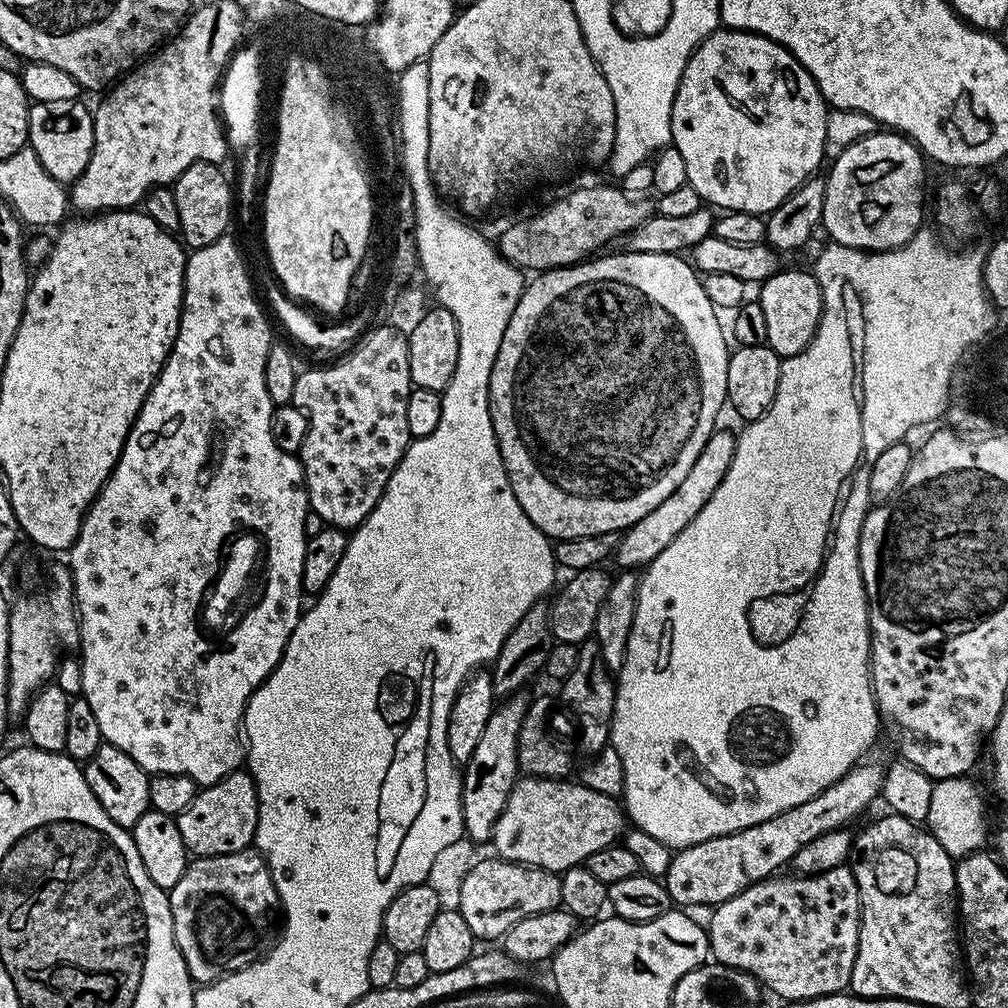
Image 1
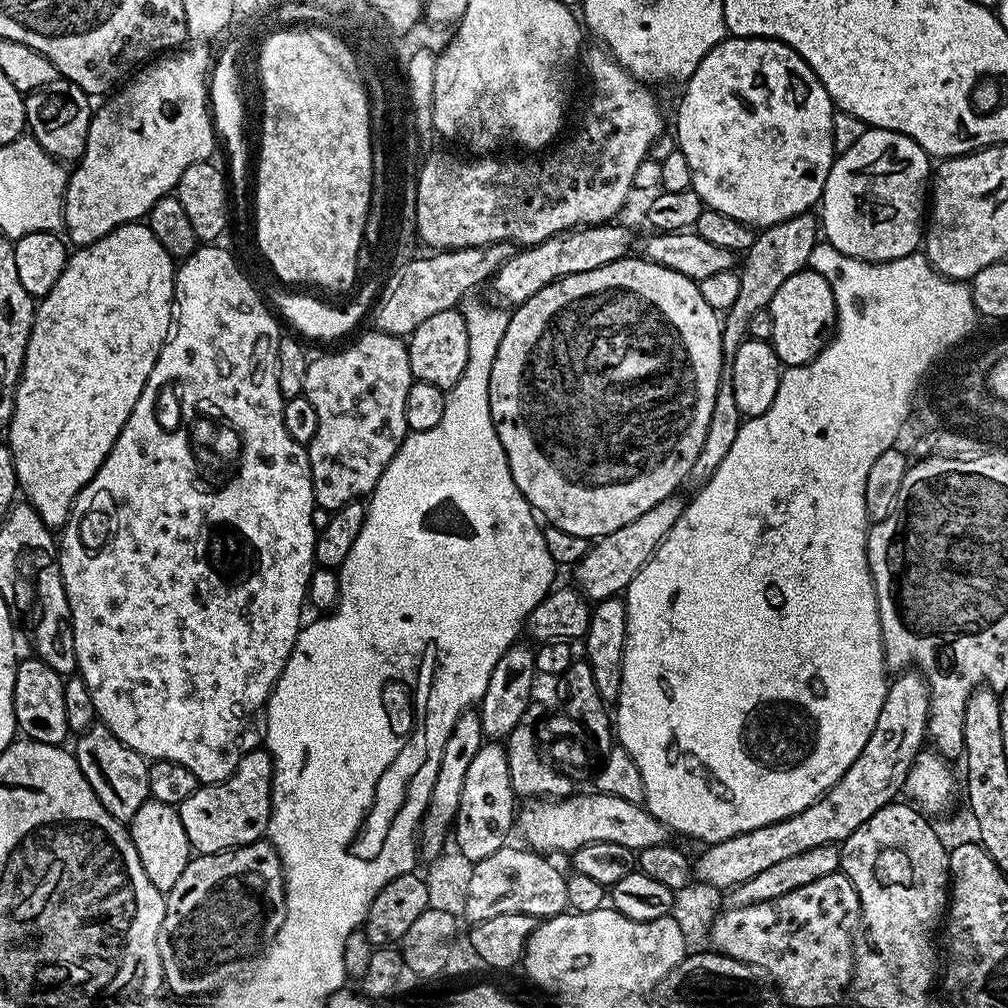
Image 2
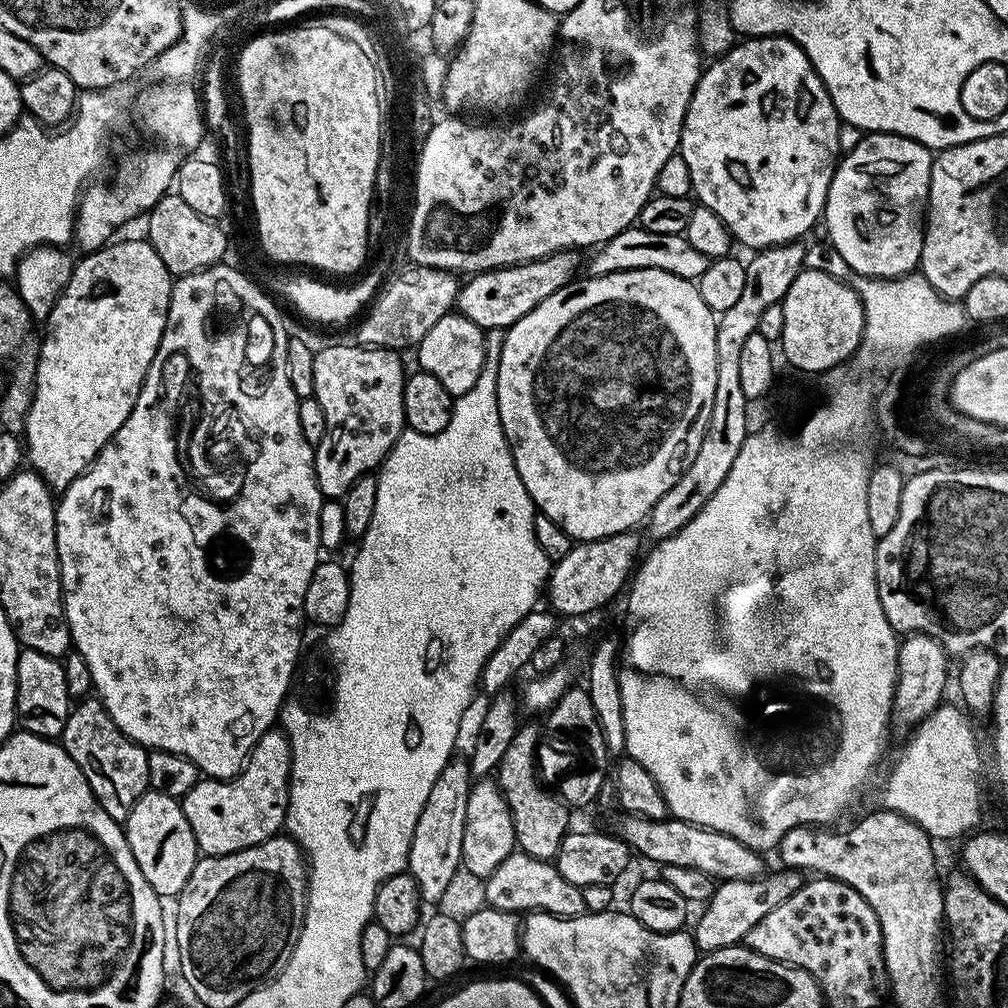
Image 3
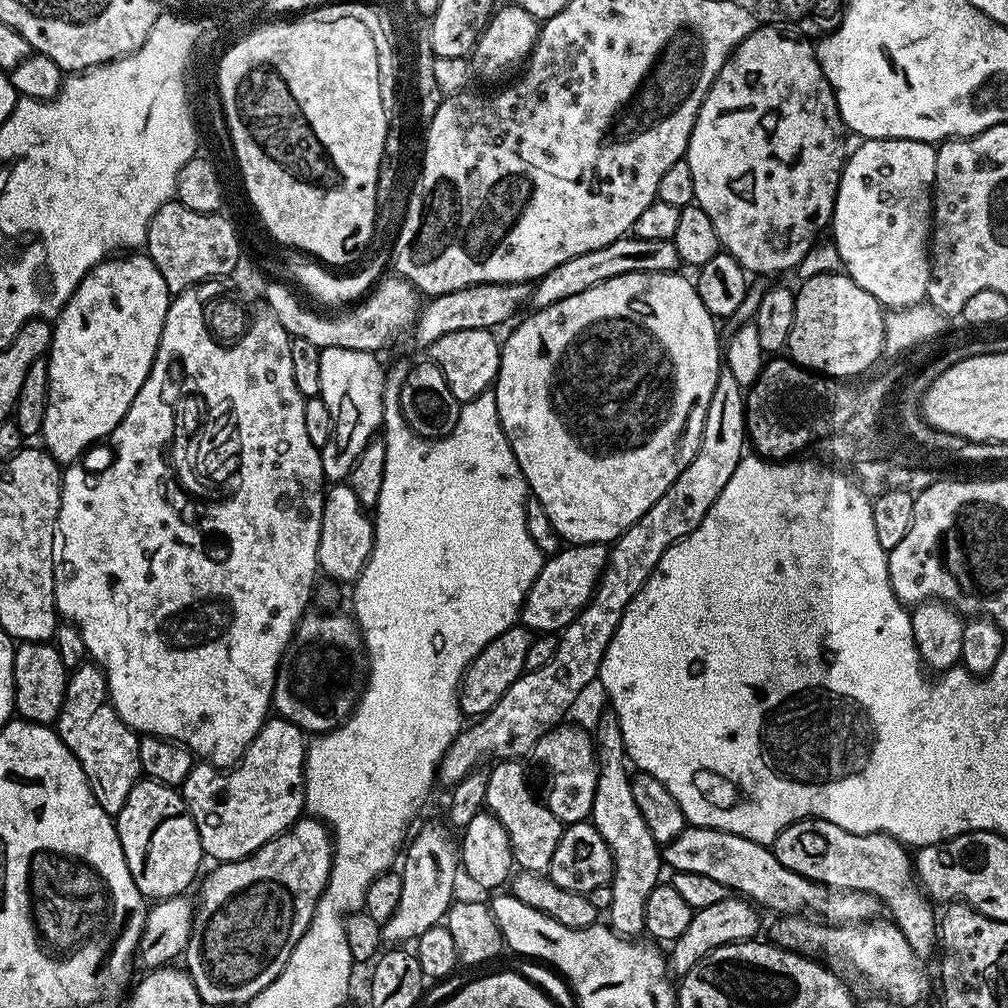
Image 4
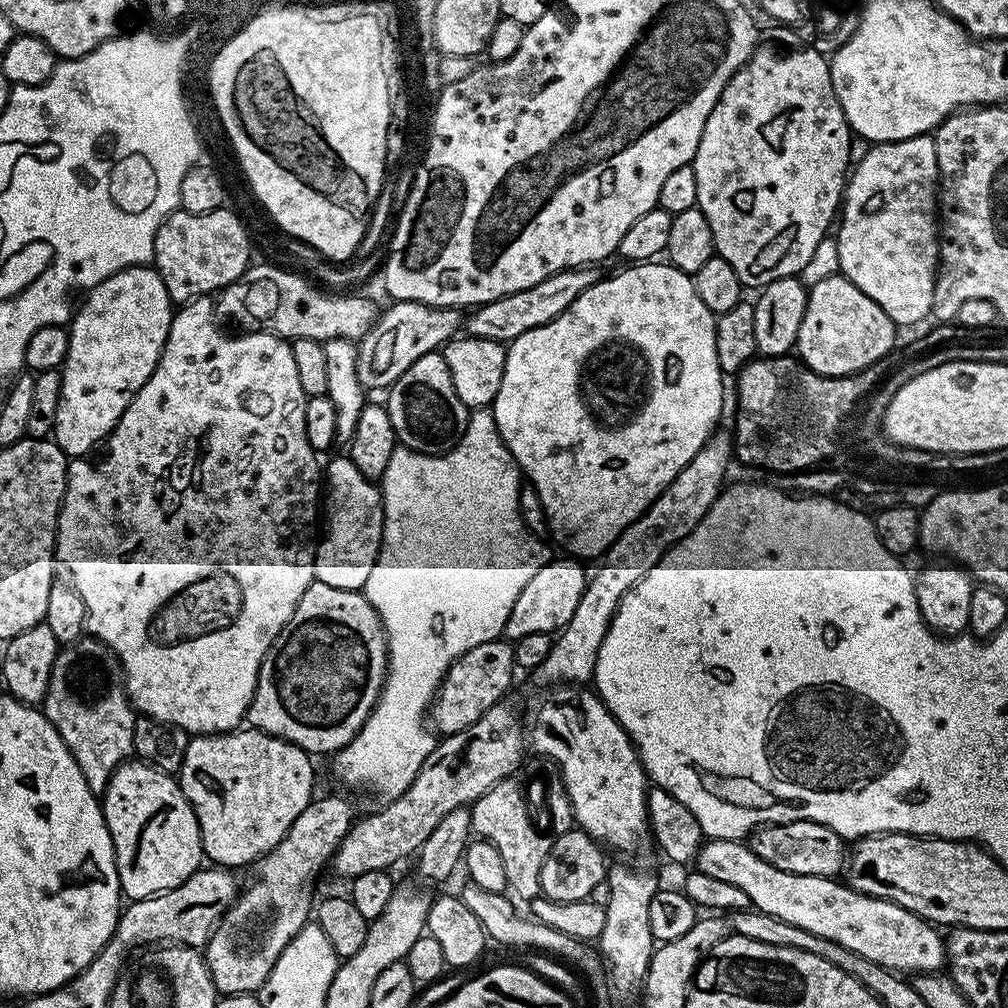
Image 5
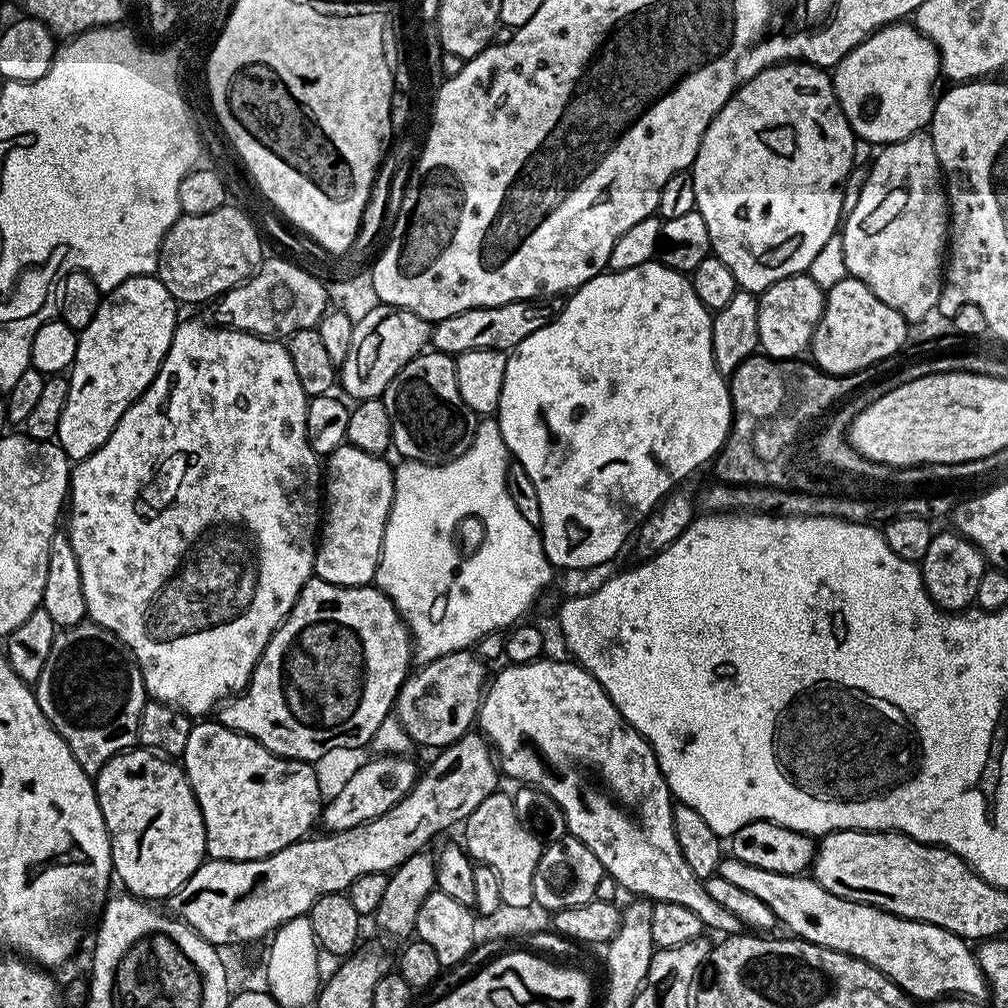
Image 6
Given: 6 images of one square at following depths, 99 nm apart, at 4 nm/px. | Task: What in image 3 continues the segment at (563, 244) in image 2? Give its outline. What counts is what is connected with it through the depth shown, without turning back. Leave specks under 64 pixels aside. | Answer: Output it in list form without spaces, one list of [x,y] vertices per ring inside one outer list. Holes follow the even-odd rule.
[[[576,250],[555,252],[541,260],[525,260],[523,264],[511,264],[505,268],[469,275],[461,283],[460,293],[456,295],[455,311],[485,330],[507,330],[514,322],[518,322],[518,318],[526,318],[526,314],[530,314],[538,302],[546,302],[554,290],[562,290],[562,286],[577,279],[579,272],[576,271],[582,268],[580,256],[581,253]]]

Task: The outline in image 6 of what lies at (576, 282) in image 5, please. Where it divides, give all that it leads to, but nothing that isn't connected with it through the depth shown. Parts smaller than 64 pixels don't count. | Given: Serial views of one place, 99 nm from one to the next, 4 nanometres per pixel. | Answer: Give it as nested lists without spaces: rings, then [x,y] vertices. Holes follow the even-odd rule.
[[[512,300],[508,304],[486,306],[462,310],[462,314],[454,314],[450,318],[442,318],[432,324],[431,347],[447,356],[458,357],[466,350],[498,350],[508,352],[522,342],[522,338],[530,338],[534,330],[548,323],[550,312],[546,309],[536,309],[536,300]]]

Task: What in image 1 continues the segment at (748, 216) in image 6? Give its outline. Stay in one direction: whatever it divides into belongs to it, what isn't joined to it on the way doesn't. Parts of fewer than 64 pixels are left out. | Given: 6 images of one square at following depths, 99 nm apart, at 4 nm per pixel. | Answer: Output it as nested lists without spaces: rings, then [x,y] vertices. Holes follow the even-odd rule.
[[[717,30],[711,32],[694,49],[680,75],[678,90],[674,94],[674,102],[672,103],[671,147],[676,148],[678,154],[682,154],[682,158],[686,161],[688,184],[694,186],[694,190],[698,190],[701,201],[707,202],[717,209],[720,207],[720,210],[749,212],[764,216],[773,212],[786,198],[790,198],[790,194],[794,194],[794,190],[798,190],[798,186],[802,186],[811,176],[817,175],[821,171],[820,163],[826,160],[824,143],[826,142],[826,122],[829,111],[829,105],[826,103],[824,95],[821,94],[820,88],[816,85],[816,79],[799,64],[796,57],[783,44],[778,44],[775,40],[765,36],[759,36],[756,32]]]

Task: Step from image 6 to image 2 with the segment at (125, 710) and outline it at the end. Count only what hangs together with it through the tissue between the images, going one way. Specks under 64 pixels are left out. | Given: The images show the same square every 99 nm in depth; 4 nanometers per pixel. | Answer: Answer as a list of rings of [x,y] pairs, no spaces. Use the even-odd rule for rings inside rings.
[[[99,722],[91,724],[85,732],[79,733],[75,740],[74,755],[76,761],[86,778],[86,782],[90,782],[90,790],[94,790],[98,802],[115,820],[130,822],[134,818],[134,814],[138,814],[138,810],[142,810],[142,806],[150,798],[148,794],[149,761],[139,756],[130,746],[126,746],[105,724]]]

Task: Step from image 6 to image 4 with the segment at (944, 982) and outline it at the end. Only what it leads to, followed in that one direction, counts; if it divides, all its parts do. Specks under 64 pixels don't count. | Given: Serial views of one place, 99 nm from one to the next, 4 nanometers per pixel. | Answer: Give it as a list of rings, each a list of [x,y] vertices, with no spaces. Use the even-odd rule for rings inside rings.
[[[686,826],[682,834],[674,838],[674,842],[663,845],[662,860],[667,867],[669,864],[672,872],[706,874],[706,878],[714,878],[714,882],[722,882],[722,886],[755,902],[761,909],[773,908],[774,911],[780,912],[776,914],[811,914],[829,924],[862,924],[879,917],[882,912],[880,901],[869,892],[846,892],[839,888],[828,888],[824,884],[813,884],[802,874],[794,874],[794,870],[782,866],[782,862],[778,862],[776,853],[771,847],[750,842],[750,838],[742,838],[738,834],[730,834],[722,830]]]

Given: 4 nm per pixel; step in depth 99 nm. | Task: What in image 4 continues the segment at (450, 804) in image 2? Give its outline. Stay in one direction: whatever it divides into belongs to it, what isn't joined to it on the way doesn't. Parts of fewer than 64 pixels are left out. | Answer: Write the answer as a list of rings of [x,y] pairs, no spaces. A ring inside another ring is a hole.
[[[447,823],[428,824],[416,837],[407,841],[402,852],[404,868],[402,878],[402,898],[398,901],[398,910],[382,925],[382,936],[389,945],[400,946],[408,940],[426,934],[433,926],[447,917],[454,903],[455,878],[461,871],[458,840],[453,829]]]

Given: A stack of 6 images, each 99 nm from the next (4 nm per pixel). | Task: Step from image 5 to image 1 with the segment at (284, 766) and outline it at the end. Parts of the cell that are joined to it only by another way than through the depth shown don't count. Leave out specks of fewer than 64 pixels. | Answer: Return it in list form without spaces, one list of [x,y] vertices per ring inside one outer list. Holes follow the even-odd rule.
[[[247,770],[231,772],[217,784],[201,787],[194,802],[180,813],[176,825],[182,834],[182,842],[196,858],[245,851],[256,838],[259,805],[250,773]]]

